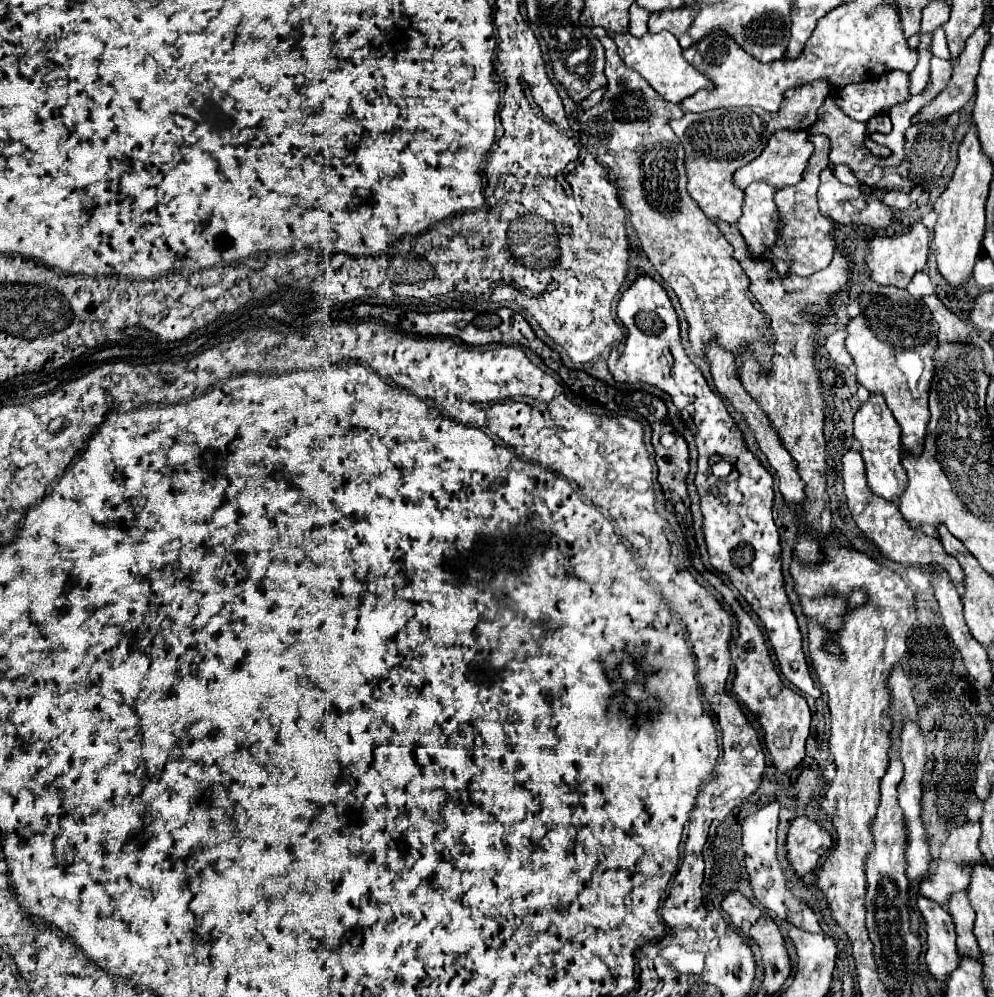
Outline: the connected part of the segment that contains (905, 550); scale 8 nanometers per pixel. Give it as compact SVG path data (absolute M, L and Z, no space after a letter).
M850 447L844 455L842 455L842 477L844 477L844 493L848 499L848 509L856 521L856 525L862 529L862 533L882 551L884 557L900 563L900 565L916 565L920 569L928 569L932 563L938 563L946 569L946 573L950 575L950 579L960 585L964 581L964 571L960 569L958 561L948 555L940 543L940 539L936 535L928 535L922 529L912 529L912 525L908 525L902 517L902 513L898 511L898 505L894 505L888 499L882 499L878 495L874 495L868 485L866 485L866 473L864 473L864 461L860 457L860 453Z

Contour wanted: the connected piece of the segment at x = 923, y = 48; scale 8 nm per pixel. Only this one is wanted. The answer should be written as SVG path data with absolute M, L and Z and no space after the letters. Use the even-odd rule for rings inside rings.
M932 33L924 34L920 37L918 45L919 59L916 67L909 73L909 92L911 96L919 94L926 86L930 75L930 59L932 57L929 52L929 46L932 41Z

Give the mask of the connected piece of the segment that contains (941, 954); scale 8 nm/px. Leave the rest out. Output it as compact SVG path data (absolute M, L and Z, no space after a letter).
M920 897L918 911L926 923L928 933L928 951L926 951L926 965L928 971L938 979L946 981L946 977L958 967L960 957L956 951L956 933L954 923L948 911L932 899Z

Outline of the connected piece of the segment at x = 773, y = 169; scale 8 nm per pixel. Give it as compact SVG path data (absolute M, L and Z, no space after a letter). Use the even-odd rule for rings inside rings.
M778 131L770 137L766 149L758 159L740 167L734 173L734 181L738 189L746 189L752 181L766 181L776 189L784 189L788 185L796 185L802 179L808 160L814 153L814 145L808 141L806 131Z

